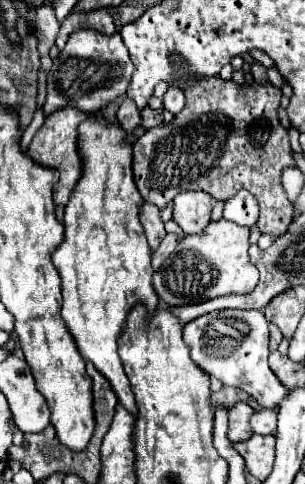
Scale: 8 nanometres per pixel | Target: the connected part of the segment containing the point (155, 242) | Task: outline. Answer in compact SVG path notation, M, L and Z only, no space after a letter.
M144 202L140 206L140 222L144 226L146 238L148 238L148 246L152 252L156 252L156 248L160 246L160 240L164 238L164 222L158 216L158 208L154 204Z

